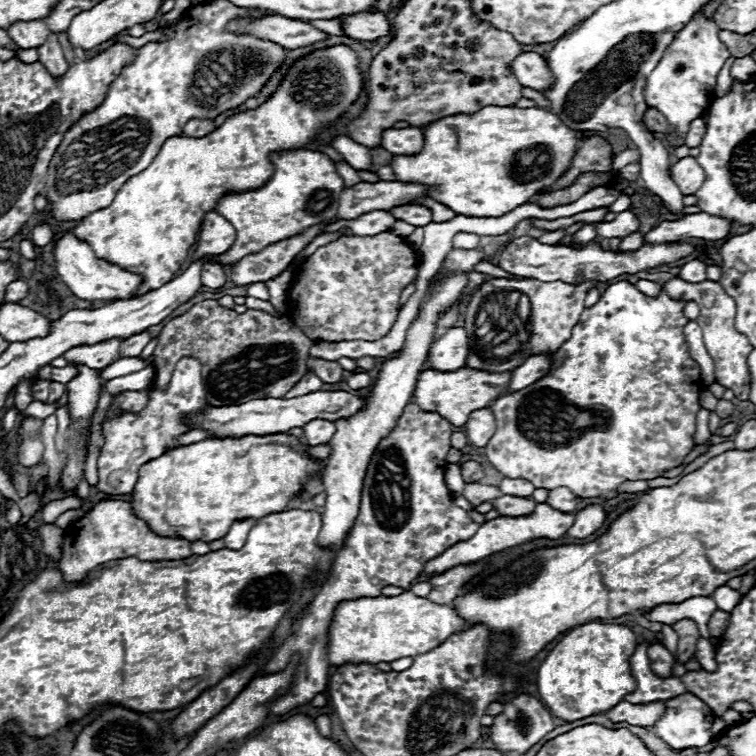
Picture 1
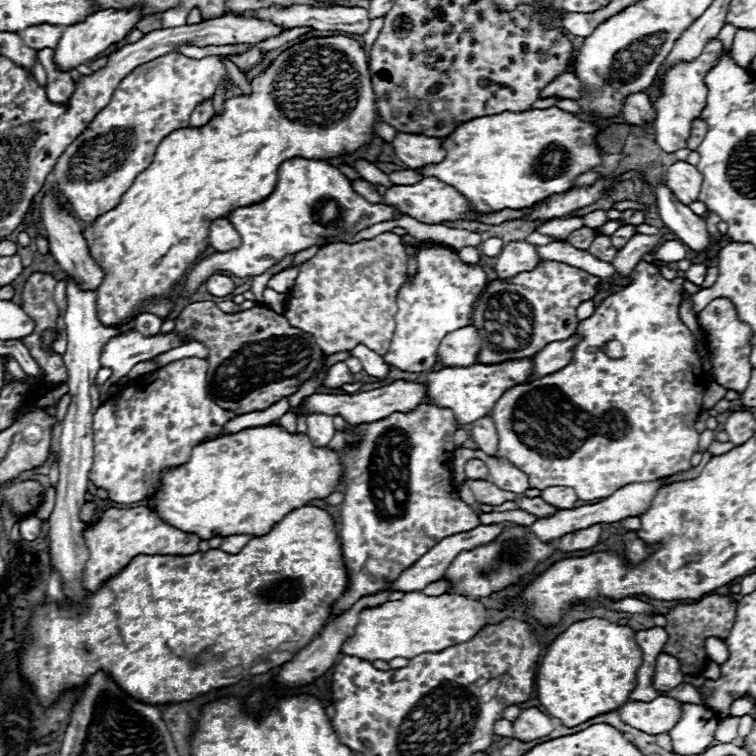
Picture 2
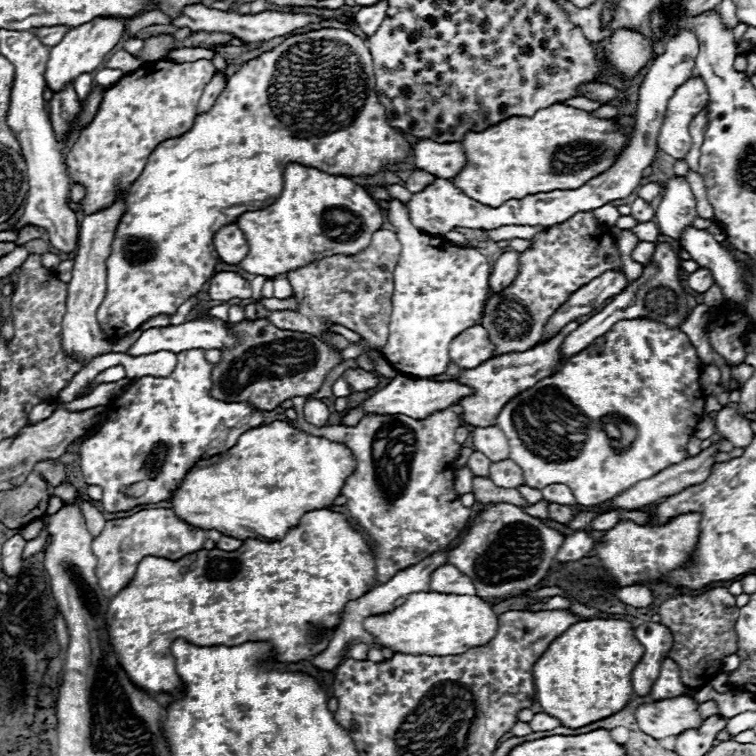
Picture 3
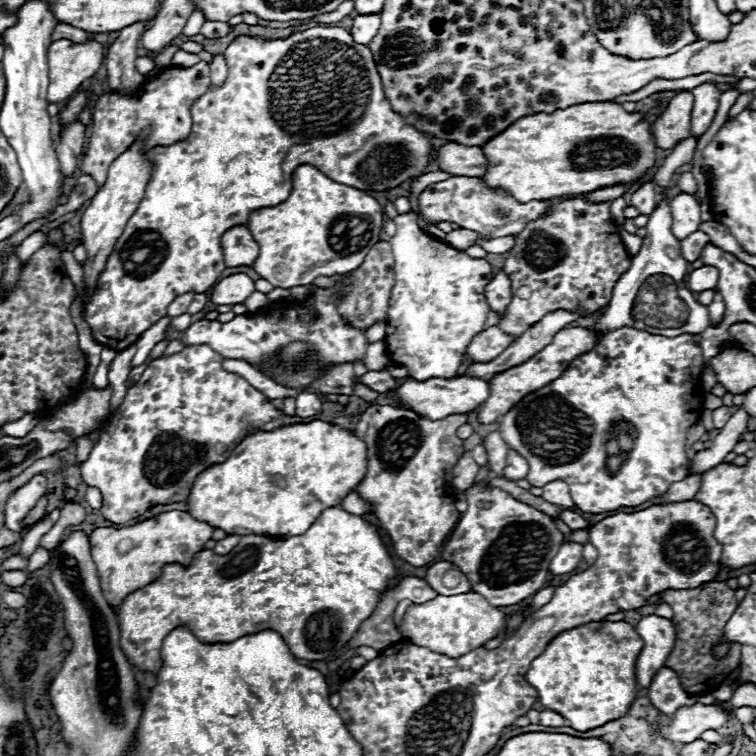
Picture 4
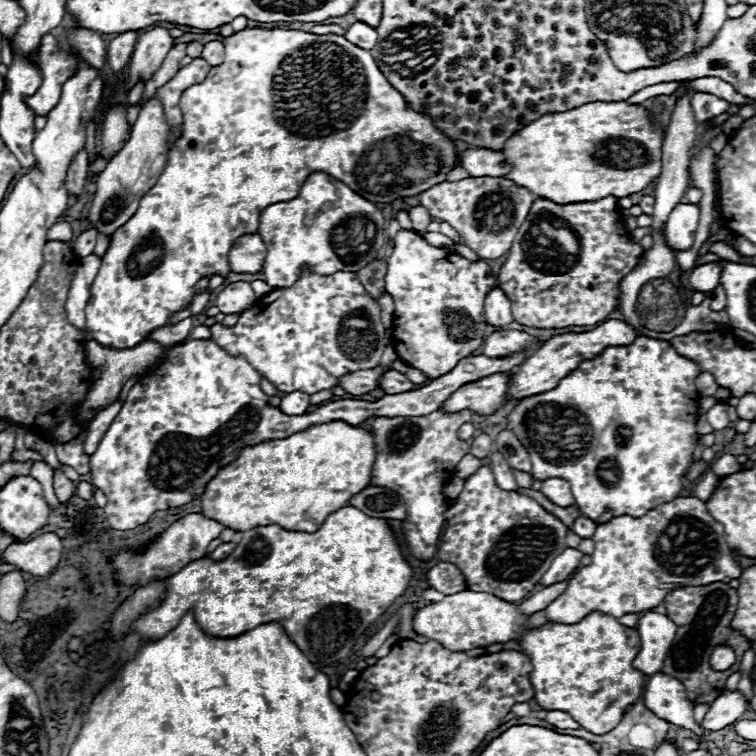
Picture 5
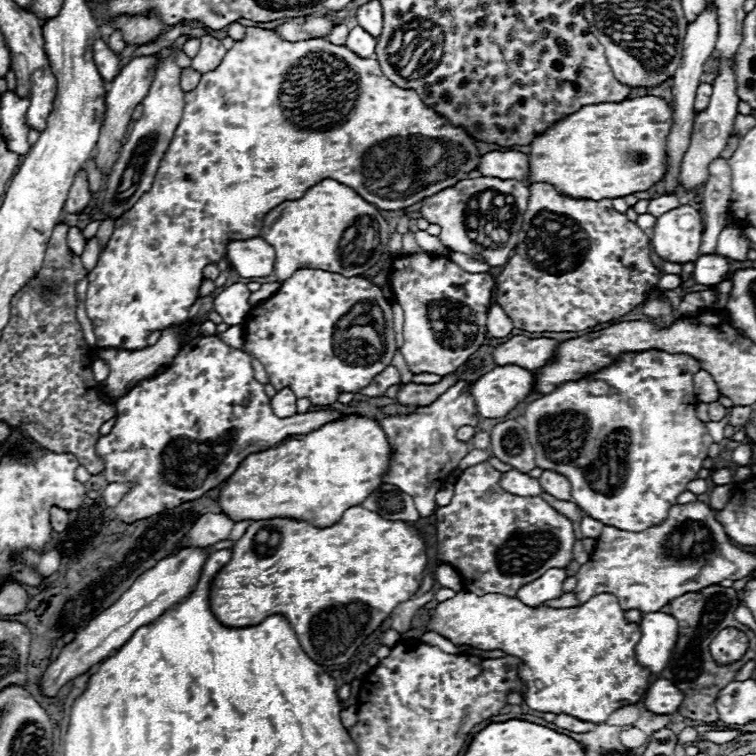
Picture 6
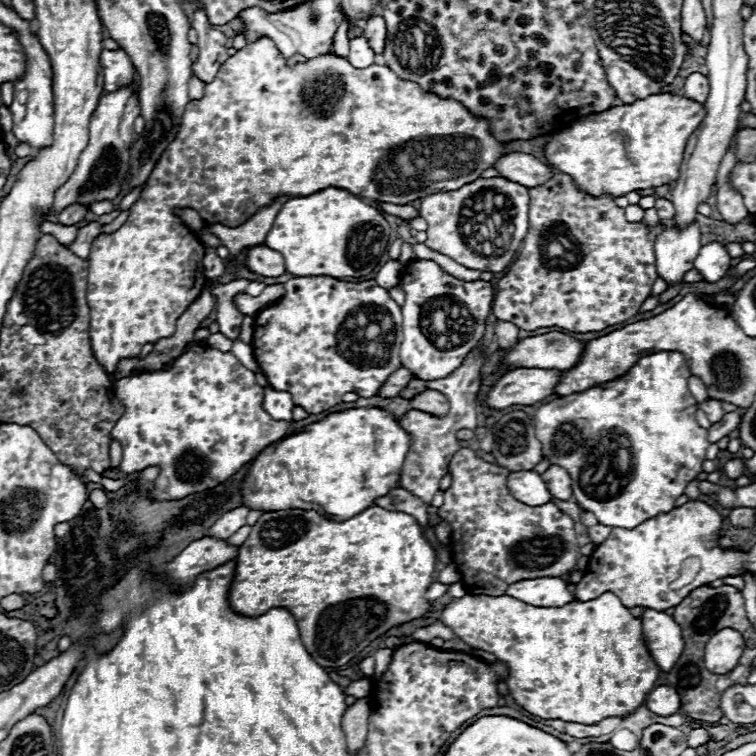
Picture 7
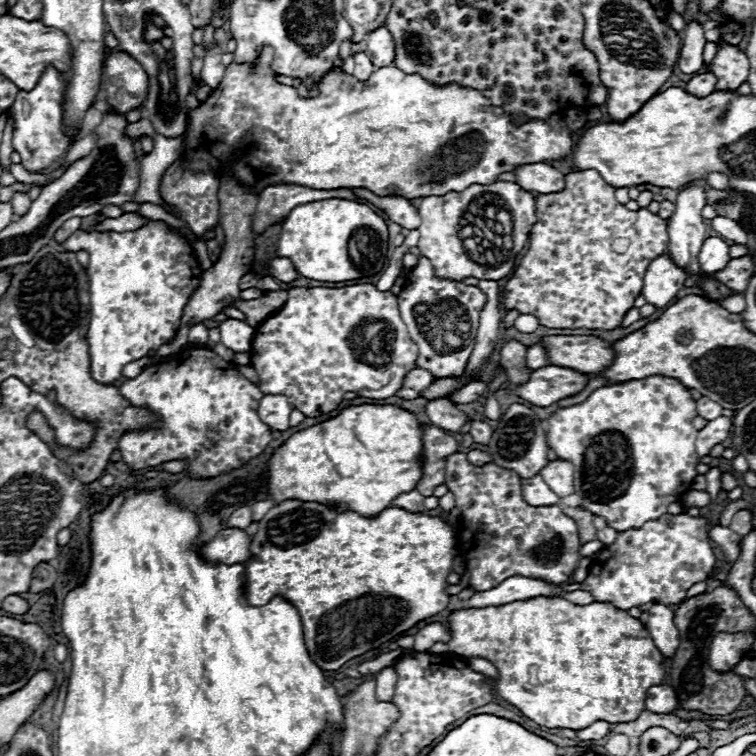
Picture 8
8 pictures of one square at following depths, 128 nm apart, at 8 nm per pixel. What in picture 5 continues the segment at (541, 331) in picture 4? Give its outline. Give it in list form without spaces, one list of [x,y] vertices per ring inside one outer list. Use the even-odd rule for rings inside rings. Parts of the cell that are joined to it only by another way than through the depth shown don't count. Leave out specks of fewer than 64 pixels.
[[[186,340],[172,346],[168,354],[128,390],[122,410],[90,456],[92,482],[108,496],[104,512],[110,526],[116,530],[132,530],[158,510],[178,508],[198,498],[216,472],[234,462],[244,446],[286,438],[314,424],[336,420],[362,424],[372,416],[426,416],[438,410],[462,384],[490,374],[510,372],[524,360],[524,352],[508,358],[468,356],[446,376],[412,392],[386,394],[376,402],[338,400],[302,416],[286,416],[280,408],[268,404],[270,398],[260,388],[260,374],[244,356],[232,356],[212,340]]]

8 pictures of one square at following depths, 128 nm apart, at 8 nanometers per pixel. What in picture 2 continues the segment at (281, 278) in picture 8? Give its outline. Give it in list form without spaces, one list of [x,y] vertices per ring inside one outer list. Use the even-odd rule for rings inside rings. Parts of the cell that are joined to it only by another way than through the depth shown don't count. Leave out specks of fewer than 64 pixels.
[[[218,218],[210,224],[210,236],[208,238],[210,238],[210,246],[216,252],[230,252],[230,250],[238,248],[238,244],[240,244],[240,234],[236,232],[236,228],[226,218]]]

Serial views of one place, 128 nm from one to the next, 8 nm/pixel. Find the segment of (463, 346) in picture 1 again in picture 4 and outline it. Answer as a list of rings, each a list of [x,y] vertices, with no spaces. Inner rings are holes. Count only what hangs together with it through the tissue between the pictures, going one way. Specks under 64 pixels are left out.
[[[492,326],[482,330],[480,334],[474,336],[474,340],[470,342],[466,356],[472,362],[486,362],[486,360],[494,360],[498,354],[502,354],[514,340],[504,334],[500,328]]]

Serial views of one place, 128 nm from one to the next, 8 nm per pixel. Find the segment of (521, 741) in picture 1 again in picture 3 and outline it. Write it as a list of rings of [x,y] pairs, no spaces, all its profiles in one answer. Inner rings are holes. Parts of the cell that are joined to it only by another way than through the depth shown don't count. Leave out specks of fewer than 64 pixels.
[[[538,712],[534,714],[534,718],[530,720],[530,728],[532,732],[544,732],[544,730],[554,730],[560,726],[560,720],[550,716],[550,714],[544,714],[544,712]]]

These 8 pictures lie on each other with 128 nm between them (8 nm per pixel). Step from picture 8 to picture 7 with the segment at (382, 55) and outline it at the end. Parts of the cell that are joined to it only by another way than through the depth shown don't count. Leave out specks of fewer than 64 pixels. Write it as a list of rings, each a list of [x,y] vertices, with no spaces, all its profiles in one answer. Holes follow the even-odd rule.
[[[372,16],[362,24],[362,36],[370,40],[370,48],[374,48],[376,54],[384,52],[386,46],[386,24],[382,16]]]

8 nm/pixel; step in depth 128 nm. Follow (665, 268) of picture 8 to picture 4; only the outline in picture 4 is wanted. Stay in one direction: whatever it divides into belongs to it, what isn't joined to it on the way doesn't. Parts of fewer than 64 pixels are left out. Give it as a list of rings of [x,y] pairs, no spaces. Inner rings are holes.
[[[678,194],[670,202],[672,206],[672,234],[678,240],[688,238],[700,226],[700,204],[696,196]]]

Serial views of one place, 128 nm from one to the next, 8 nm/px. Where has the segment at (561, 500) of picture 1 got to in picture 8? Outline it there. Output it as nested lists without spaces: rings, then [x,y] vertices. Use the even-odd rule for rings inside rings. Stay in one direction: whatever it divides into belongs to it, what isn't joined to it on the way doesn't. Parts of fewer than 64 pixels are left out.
[[[554,460],[554,462],[548,462],[546,468],[542,468],[540,476],[544,478],[544,482],[560,496],[568,496],[568,494],[574,494],[574,484],[572,484],[572,472],[574,472],[574,466],[566,460]]]

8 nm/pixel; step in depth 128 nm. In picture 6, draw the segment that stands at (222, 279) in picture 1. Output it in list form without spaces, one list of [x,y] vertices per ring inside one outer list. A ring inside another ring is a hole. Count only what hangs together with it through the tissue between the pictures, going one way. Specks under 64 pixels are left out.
[[[236,282],[214,298],[214,312],[218,312],[222,316],[222,322],[228,326],[242,324],[250,312],[250,294],[252,292],[246,288],[246,284]]]

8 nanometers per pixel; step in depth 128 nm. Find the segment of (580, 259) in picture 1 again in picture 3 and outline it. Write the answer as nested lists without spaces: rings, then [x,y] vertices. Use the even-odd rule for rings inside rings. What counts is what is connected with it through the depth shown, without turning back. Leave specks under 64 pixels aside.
[[[506,252],[492,266],[488,286],[494,294],[502,292],[502,288],[508,288],[512,284],[512,280],[516,278],[516,274],[518,274],[518,256],[520,256],[520,252]]]

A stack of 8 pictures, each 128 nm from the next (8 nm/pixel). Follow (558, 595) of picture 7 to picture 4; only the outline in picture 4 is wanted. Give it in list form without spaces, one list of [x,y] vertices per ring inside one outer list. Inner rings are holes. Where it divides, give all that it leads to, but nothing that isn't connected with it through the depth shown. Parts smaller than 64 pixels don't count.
[[[564,542],[562,548],[558,550],[558,554],[554,556],[554,560],[550,562],[550,572],[554,576],[572,572],[582,560],[582,548],[584,546],[578,544],[578,542]]]

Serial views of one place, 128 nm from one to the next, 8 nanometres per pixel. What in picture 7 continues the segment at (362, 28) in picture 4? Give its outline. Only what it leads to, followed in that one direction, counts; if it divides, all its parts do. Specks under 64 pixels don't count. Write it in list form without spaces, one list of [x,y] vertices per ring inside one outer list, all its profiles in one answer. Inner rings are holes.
[[[358,36],[358,38],[350,40],[348,60],[350,60],[350,64],[354,64],[354,68],[368,68],[370,64],[374,64],[374,52],[366,38]]]

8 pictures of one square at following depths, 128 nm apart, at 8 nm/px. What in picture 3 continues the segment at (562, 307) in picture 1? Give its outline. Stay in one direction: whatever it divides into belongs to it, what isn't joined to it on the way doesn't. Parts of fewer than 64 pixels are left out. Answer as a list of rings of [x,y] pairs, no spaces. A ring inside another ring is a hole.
[[[578,212],[562,224],[554,224],[530,238],[532,248],[518,258],[518,278],[502,292],[510,304],[488,304],[482,316],[482,326],[490,332],[496,344],[496,354],[524,352],[540,340],[542,324],[568,300],[572,292],[586,286],[608,270],[622,270],[620,250],[610,228],[594,218],[592,212]]]

